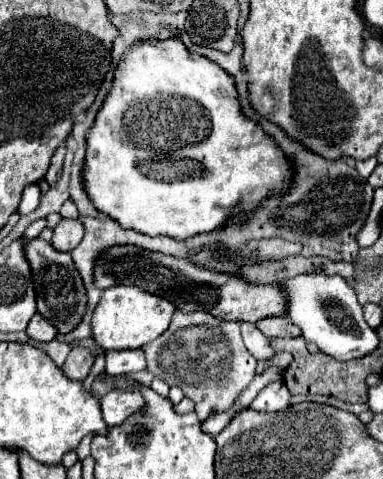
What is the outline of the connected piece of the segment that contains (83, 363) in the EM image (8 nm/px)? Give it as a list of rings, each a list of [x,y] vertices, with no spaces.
[[[77,346],[71,350],[65,366],[63,366],[63,372],[69,376],[69,378],[75,378],[75,380],[85,380],[87,374],[91,372],[91,366],[95,362],[95,354],[89,350],[89,348],[83,348],[83,346]]]

